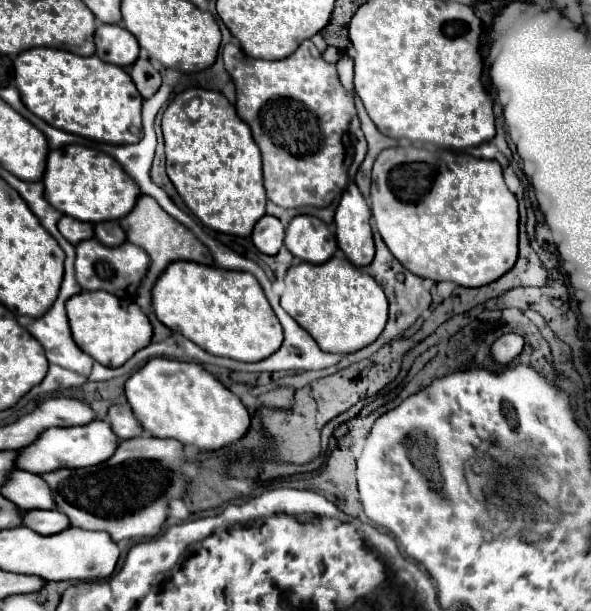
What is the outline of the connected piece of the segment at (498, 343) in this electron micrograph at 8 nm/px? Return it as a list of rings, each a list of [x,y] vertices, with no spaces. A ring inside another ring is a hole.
[[[507,334],[495,340],[495,344],[491,346],[491,358],[497,364],[507,366],[521,354],[521,350],[523,350],[523,338],[519,334]]]

